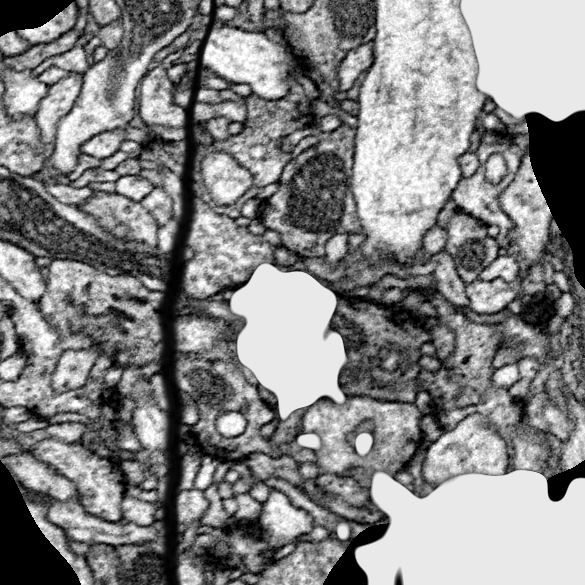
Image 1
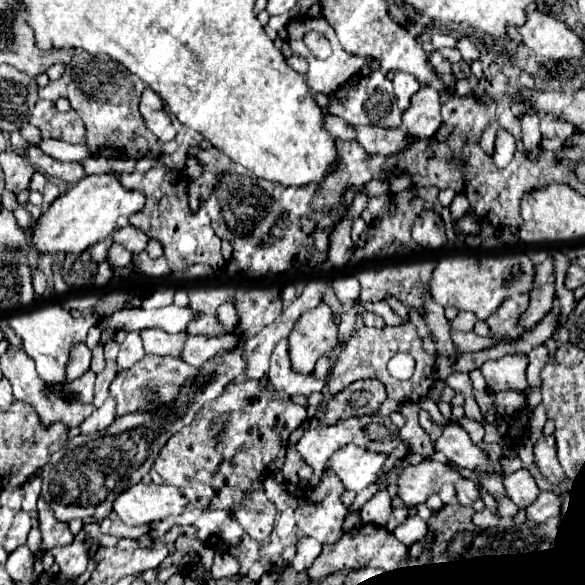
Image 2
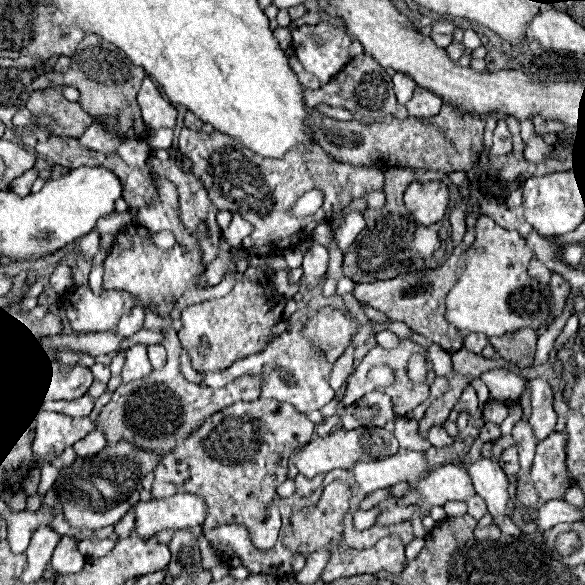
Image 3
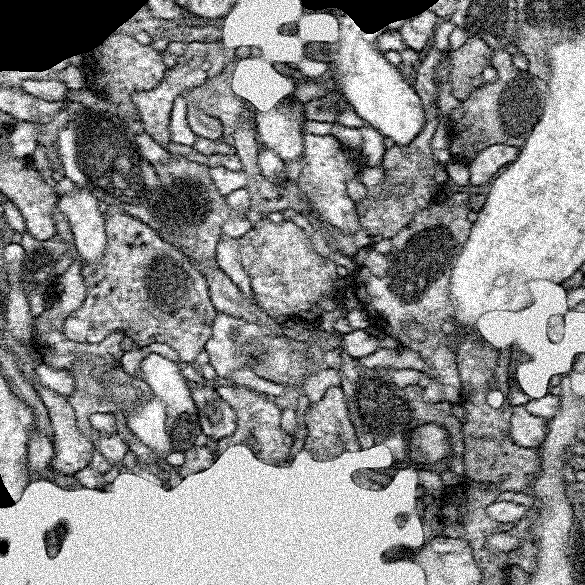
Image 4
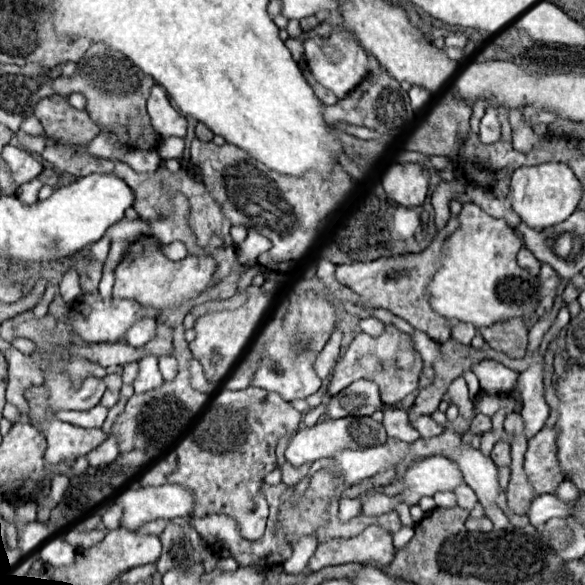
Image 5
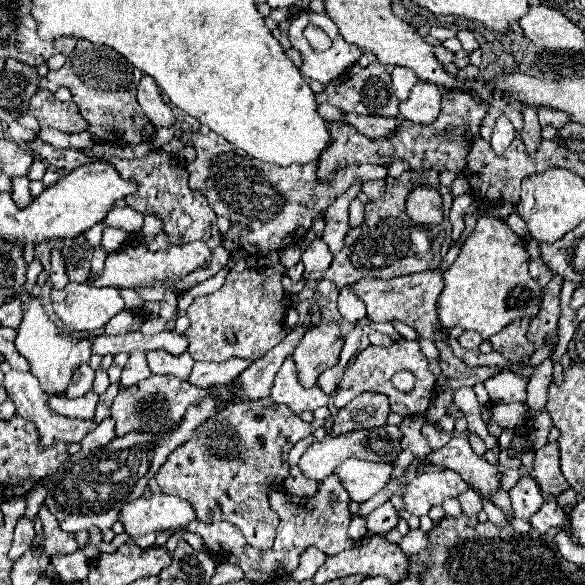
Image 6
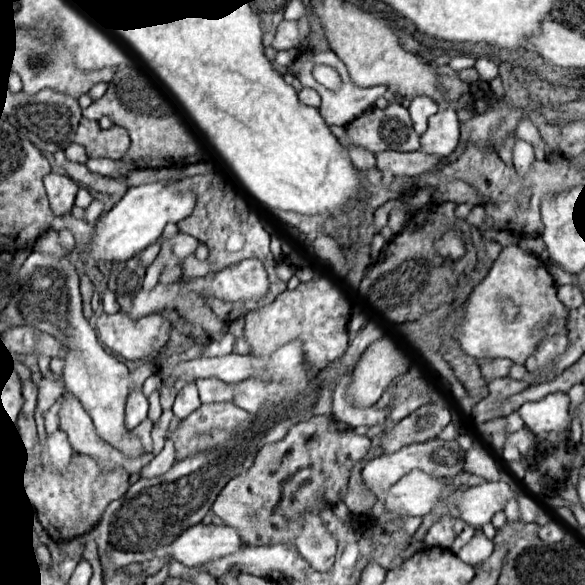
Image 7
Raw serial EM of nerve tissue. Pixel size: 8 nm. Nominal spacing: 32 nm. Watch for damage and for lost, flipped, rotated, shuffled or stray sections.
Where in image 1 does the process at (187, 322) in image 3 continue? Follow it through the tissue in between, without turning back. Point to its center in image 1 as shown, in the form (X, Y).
(228, 256)

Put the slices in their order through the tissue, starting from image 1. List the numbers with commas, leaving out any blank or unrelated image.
1, 7, 2, 6, 4, 5, 3

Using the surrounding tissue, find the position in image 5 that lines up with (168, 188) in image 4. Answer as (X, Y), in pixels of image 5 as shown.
(148, 438)

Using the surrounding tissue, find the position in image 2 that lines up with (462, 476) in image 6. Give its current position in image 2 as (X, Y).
(460, 465)

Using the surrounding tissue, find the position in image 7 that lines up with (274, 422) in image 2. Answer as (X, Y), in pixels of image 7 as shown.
(338, 455)

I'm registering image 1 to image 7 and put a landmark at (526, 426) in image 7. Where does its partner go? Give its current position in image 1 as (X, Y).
(263, 506)

